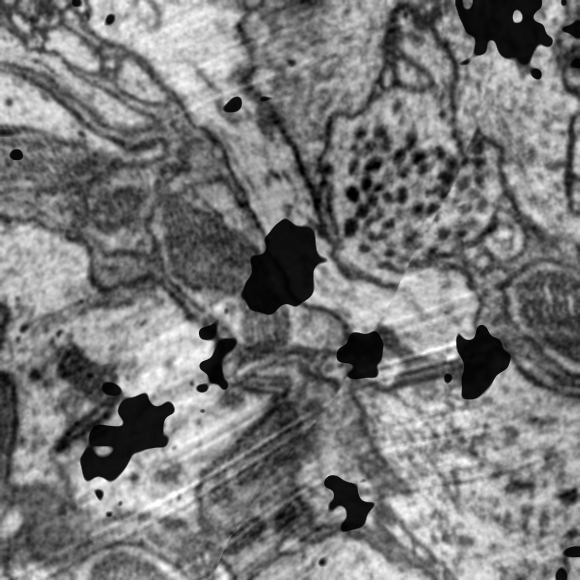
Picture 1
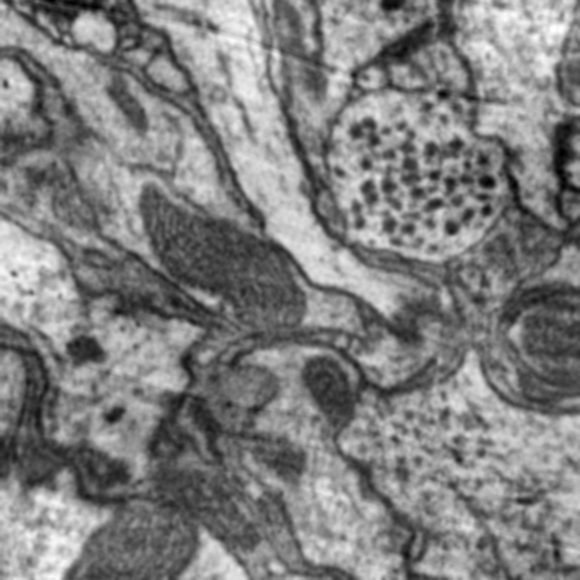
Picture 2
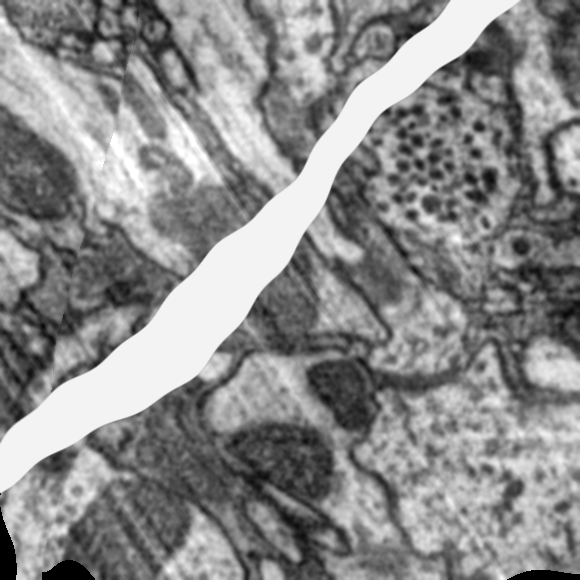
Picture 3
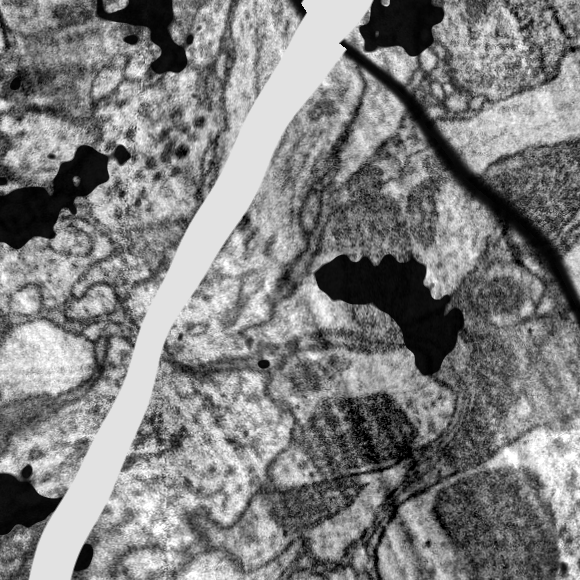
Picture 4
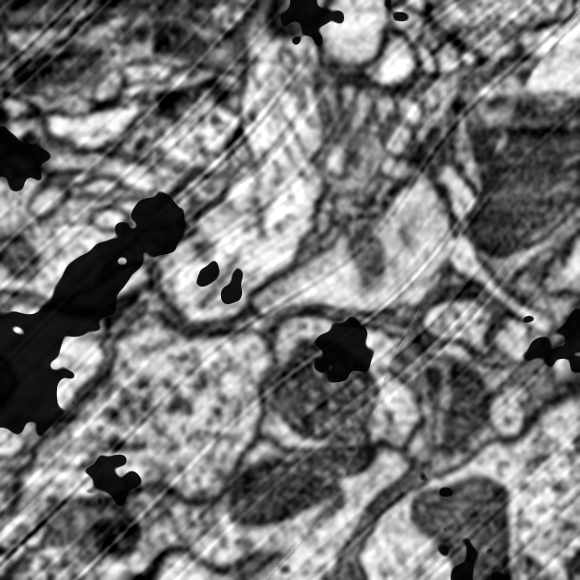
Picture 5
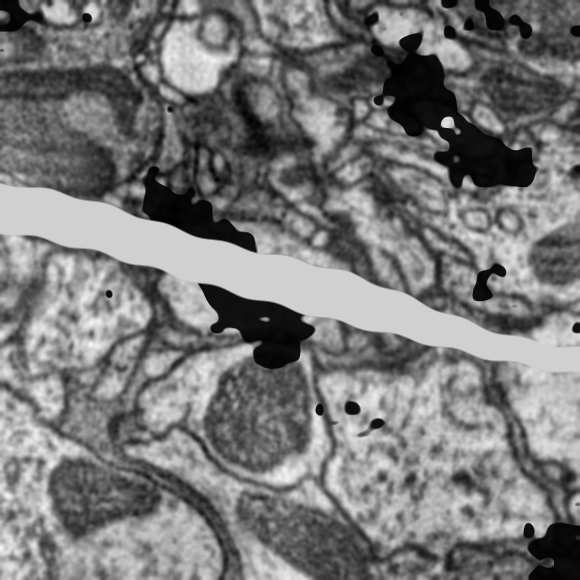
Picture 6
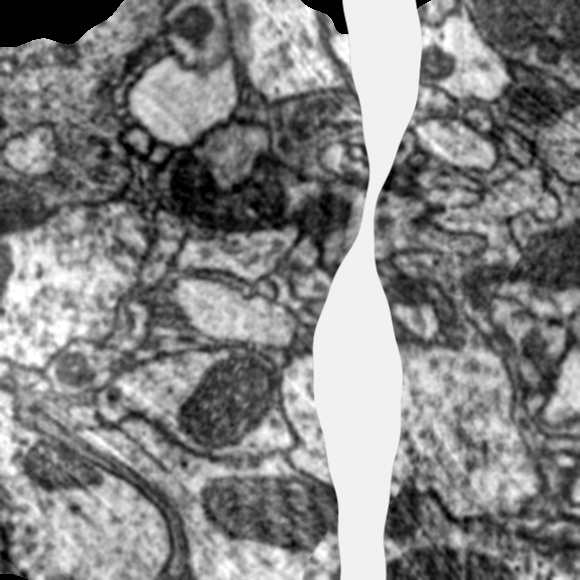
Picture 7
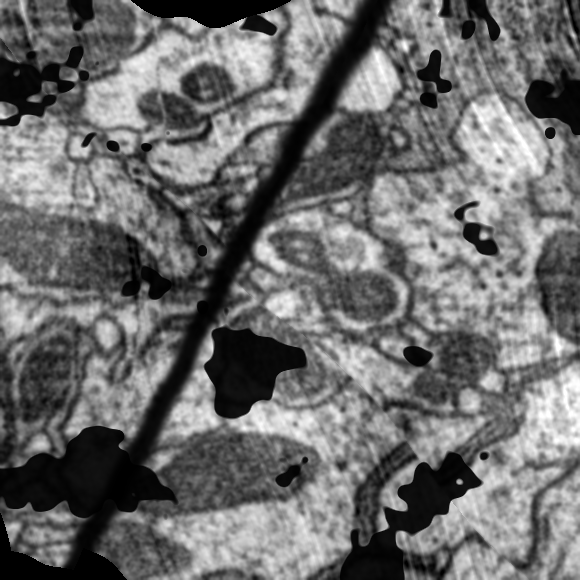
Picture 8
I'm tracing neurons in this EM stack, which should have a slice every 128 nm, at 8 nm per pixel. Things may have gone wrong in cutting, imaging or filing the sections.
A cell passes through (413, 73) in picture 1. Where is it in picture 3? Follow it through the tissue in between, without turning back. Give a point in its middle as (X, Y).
(443, 78)

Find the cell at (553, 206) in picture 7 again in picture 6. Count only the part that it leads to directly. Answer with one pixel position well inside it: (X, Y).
(508, 219)

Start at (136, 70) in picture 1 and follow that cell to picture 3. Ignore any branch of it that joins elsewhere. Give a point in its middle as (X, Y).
(176, 74)

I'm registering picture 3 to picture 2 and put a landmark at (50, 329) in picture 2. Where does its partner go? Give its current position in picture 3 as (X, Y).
(20, 328)

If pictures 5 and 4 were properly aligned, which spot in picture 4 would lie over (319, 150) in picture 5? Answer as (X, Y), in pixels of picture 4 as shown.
(332, 154)

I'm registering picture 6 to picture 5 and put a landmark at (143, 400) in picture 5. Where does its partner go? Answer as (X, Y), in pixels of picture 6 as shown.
(447, 448)

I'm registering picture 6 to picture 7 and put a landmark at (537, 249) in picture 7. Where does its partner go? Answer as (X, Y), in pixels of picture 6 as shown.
(509, 254)

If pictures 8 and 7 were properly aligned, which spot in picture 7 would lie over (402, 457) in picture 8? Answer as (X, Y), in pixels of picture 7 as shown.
(122, 482)

